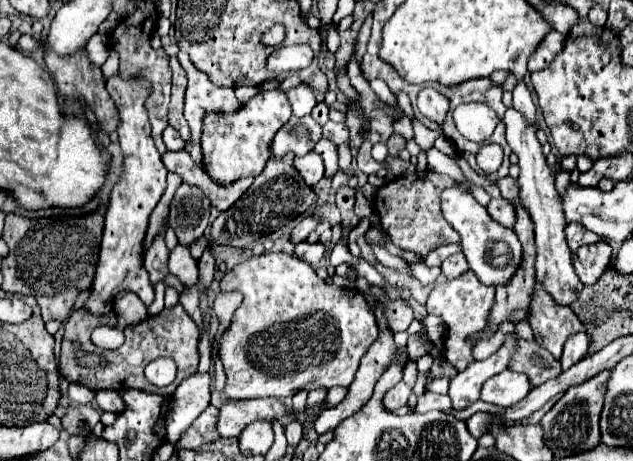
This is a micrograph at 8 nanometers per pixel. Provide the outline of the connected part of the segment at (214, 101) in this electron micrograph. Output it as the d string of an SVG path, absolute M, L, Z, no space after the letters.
M178 52L178 60L186 70L188 88L186 88L186 106L184 116L192 130L192 140L186 146L186 152L194 158L198 166L202 166L202 150L200 150L200 134L202 134L202 116L206 112L234 112L240 108L240 102L234 96L232 88L214 86L204 72L200 72L186 52Z

